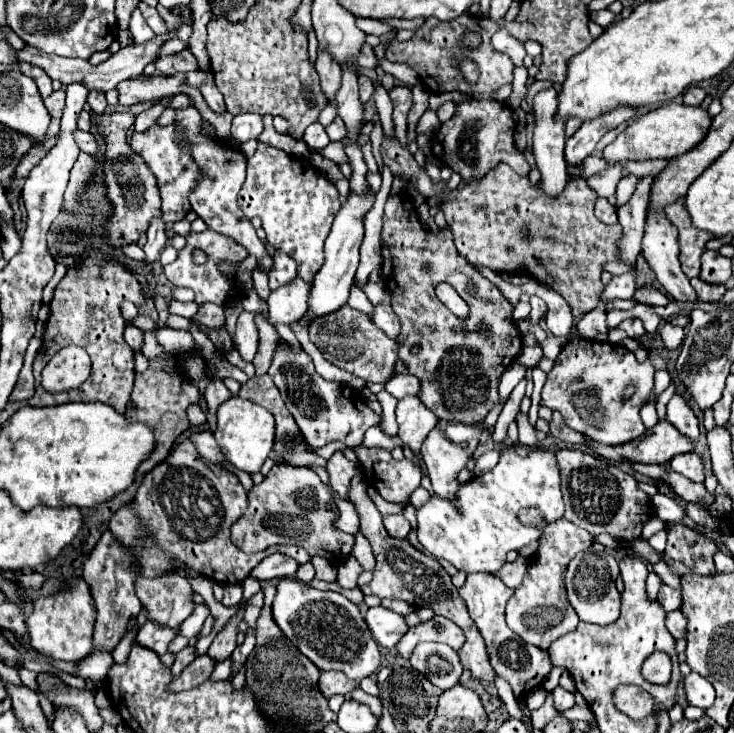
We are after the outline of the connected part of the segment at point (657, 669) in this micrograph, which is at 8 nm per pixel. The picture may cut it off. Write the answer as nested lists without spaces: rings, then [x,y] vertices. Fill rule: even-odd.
[[[654,652],[650,654],[642,664],[642,676],[646,676],[652,684],[668,684],[672,676],[672,662],[666,652]]]

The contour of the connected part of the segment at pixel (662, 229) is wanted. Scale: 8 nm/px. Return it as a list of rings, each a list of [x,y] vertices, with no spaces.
[[[648,212],[648,224],[646,224],[646,230],[644,230],[644,238],[642,238],[642,254],[646,258],[646,262],[650,264],[650,268],[654,270],[658,282],[662,284],[662,288],[678,302],[696,302],[696,292],[688,280],[688,276],[682,272],[680,268],[680,260],[678,255],[680,254],[678,245],[678,232],[676,228],[670,228],[670,222],[664,218],[666,214],[658,216],[658,214],[652,214]]]

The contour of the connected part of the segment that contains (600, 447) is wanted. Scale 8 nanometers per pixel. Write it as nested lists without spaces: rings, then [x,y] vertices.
[[[666,420],[646,430],[644,436],[640,436],[638,440],[630,440],[626,444],[608,446],[586,438],[584,446],[608,460],[632,464],[666,464],[676,454],[692,452],[694,448],[694,444],[690,444],[684,436],[678,436],[678,430],[674,430],[674,426]]]

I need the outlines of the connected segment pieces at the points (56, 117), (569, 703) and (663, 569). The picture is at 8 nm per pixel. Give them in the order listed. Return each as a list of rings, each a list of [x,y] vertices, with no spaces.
[[[56,90],[56,92],[52,92],[52,94],[44,100],[44,104],[46,104],[46,108],[48,108],[50,116],[52,116],[52,122],[50,122],[50,128],[48,128],[46,138],[56,136],[58,130],[60,130],[60,118],[62,118],[62,110],[64,110],[64,100],[66,100],[64,90]]]
[[[556,686],[552,690],[552,694],[554,694],[554,708],[560,710],[560,712],[564,712],[564,710],[568,710],[568,708],[572,708],[576,704],[574,702],[574,694],[564,690],[564,688],[560,688],[560,686]]]
[[[662,560],[654,564],[654,572],[656,572],[656,574],[658,574],[658,576],[660,576],[660,578],[670,586],[670,588],[680,590],[680,586],[682,586],[682,584],[680,584],[680,576],[674,574],[674,572],[672,572],[672,570],[662,562]]]

